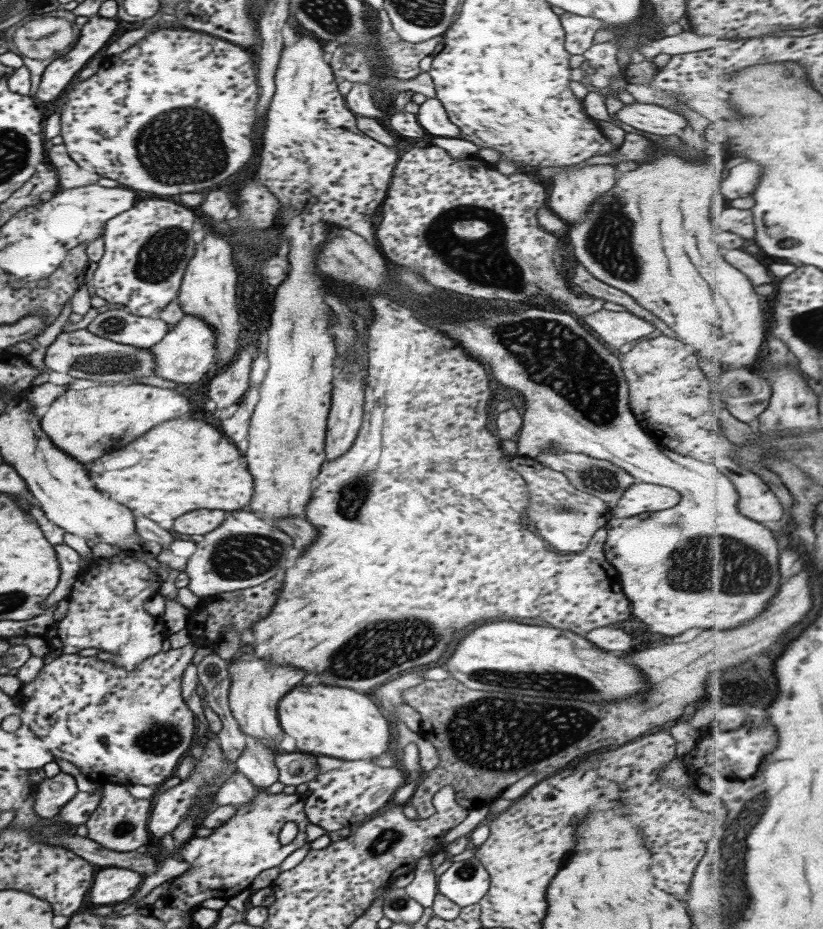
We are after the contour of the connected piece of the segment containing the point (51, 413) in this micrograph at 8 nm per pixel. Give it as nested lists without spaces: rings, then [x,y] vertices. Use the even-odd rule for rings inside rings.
[[[128,381],[103,383],[85,390],[67,389],[46,408],[39,419],[39,426],[51,444],[73,456],[77,462],[91,462],[117,450],[127,442],[141,436],[151,426],[181,416],[189,410],[187,400],[167,388],[155,388],[143,383]]]

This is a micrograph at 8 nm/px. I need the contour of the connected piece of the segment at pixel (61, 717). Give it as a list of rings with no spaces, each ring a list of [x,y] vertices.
[[[190,642],[181,648],[159,651],[133,670],[113,666],[96,656],[83,657],[77,653],[56,656],[37,671],[35,679],[19,687],[16,697],[23,710],[19,718],[27,723],[27,728],[45,744],[55,760],[71,762],[95,784],[160,786],[172,776],[175,766],[195,741],[195,716],[183,702],[179,683],[196,647],[197,643]]]

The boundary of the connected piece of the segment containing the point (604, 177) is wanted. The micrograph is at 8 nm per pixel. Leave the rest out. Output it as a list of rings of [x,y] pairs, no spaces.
[[[593,164],[581,168],[571,168],[571,165],[561,167],[561,171],[550,179],[551,190],[547,196],[547,207],[567,224],[583,221],[583,213],[593,203],[593,199],[605,193],[615,182],[614,172],[611,164]]]

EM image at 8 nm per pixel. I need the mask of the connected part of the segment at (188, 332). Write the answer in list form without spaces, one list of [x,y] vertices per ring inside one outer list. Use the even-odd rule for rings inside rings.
[[[185,314],[181,320],[168,332],[163,339],[148,348],[153,364],[153,372],[163,380],[171,380],[175,384],[193,384],[197,382],[209,368],[213,366],[214,360],[214,335],[197,316]]]

